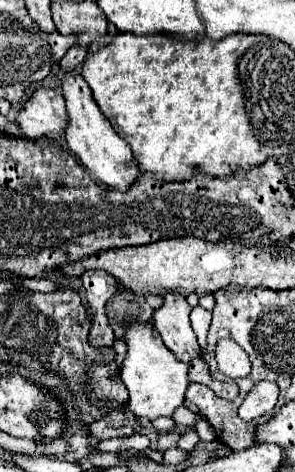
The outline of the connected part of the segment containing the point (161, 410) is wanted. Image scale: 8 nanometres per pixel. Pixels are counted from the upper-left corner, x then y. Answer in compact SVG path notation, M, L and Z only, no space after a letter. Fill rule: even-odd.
M131 323L127 327L127 357L121 367L123 385L129 391L129 409L137 417L147 417L149 421L159 417L171 417L177 407L185 401L185 391L189 385L187 363L177 361L173 351L165 347L161 335L149 323Z

